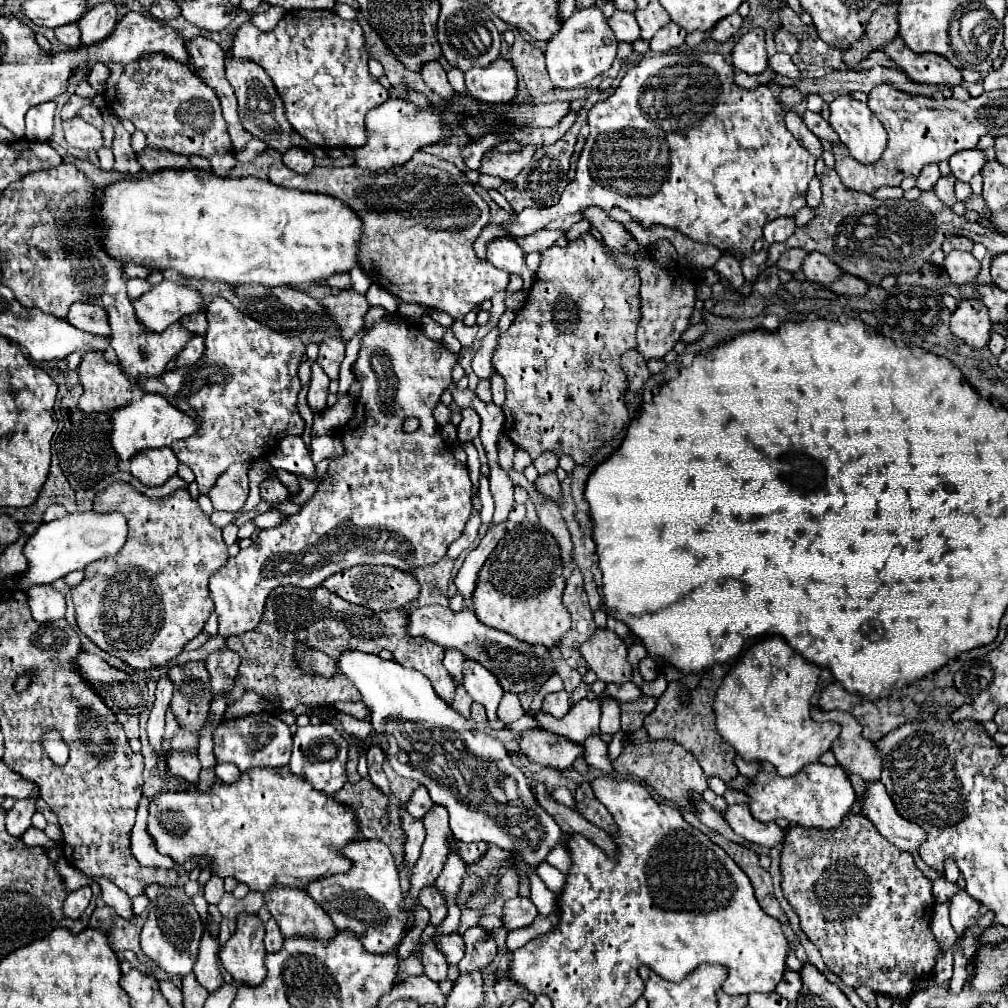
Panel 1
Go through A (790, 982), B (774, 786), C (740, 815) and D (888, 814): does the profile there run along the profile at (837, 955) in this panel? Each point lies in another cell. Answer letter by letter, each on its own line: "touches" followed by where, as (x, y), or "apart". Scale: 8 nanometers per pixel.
A: apart
B: touches (824, 830)
C: touches (784, 836)
D: touches (883, 835)

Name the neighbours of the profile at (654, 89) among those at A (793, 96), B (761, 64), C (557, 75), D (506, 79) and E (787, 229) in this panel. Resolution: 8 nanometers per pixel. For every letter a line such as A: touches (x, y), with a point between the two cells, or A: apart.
A: touches (782, 104)
B: touches (733, 64)
C: apart
D: apart
E: touches (774, 219)

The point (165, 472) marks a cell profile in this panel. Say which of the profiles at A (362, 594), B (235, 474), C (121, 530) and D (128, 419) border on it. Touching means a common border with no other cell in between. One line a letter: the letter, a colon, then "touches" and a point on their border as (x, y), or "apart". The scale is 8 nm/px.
A: apart
B: apart
C: apart
D: touches (145, 449)

